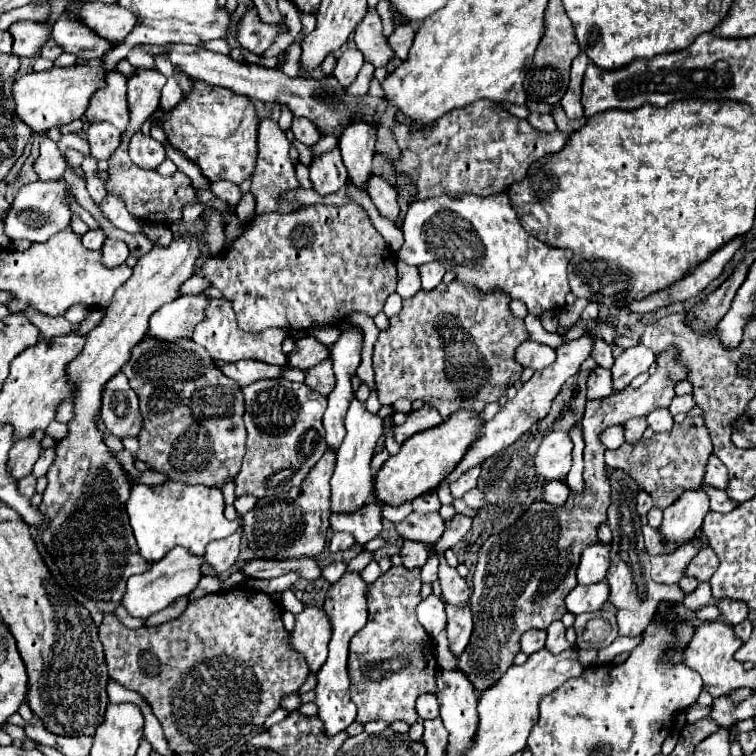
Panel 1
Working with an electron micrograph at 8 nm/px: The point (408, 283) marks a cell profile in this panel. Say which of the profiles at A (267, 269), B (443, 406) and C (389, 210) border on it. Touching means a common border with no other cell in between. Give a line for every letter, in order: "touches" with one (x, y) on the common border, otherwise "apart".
A: touches (397, 273)
B: touches (413, 294)
C: apart

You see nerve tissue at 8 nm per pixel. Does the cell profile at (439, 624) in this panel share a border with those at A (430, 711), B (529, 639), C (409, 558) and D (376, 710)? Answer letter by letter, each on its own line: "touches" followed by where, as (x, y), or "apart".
A: apart
B: apart
C: apart
D: touches (420, 623)

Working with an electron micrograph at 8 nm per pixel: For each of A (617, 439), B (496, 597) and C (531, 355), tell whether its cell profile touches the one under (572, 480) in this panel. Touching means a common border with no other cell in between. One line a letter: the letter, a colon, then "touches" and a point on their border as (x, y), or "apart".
A: apart
B: touches (583, 464)
C: apart

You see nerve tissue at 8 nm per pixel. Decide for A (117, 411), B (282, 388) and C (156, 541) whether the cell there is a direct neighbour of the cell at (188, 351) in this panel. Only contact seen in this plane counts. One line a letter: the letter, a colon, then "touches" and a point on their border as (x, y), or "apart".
A: touches (137, 400)
B: touches (245, 432)
C: touches (194, 483)

